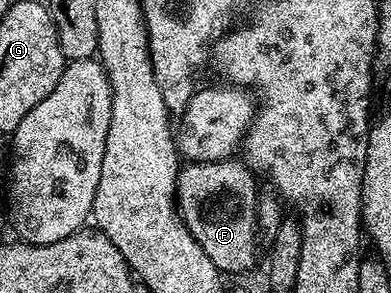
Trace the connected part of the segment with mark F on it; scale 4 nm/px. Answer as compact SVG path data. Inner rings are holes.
M242 160L226 161L193 161L184 164L179 170L179 182L175 188L175 203L179 217L185 223L189 235L197 243L201 243L201 251L213 259L213 267L217 267L224 275L243 273L255 265L255 256L259 253L260 233L258 229L258 199L260 186L255 186L256 174L248 169Z

